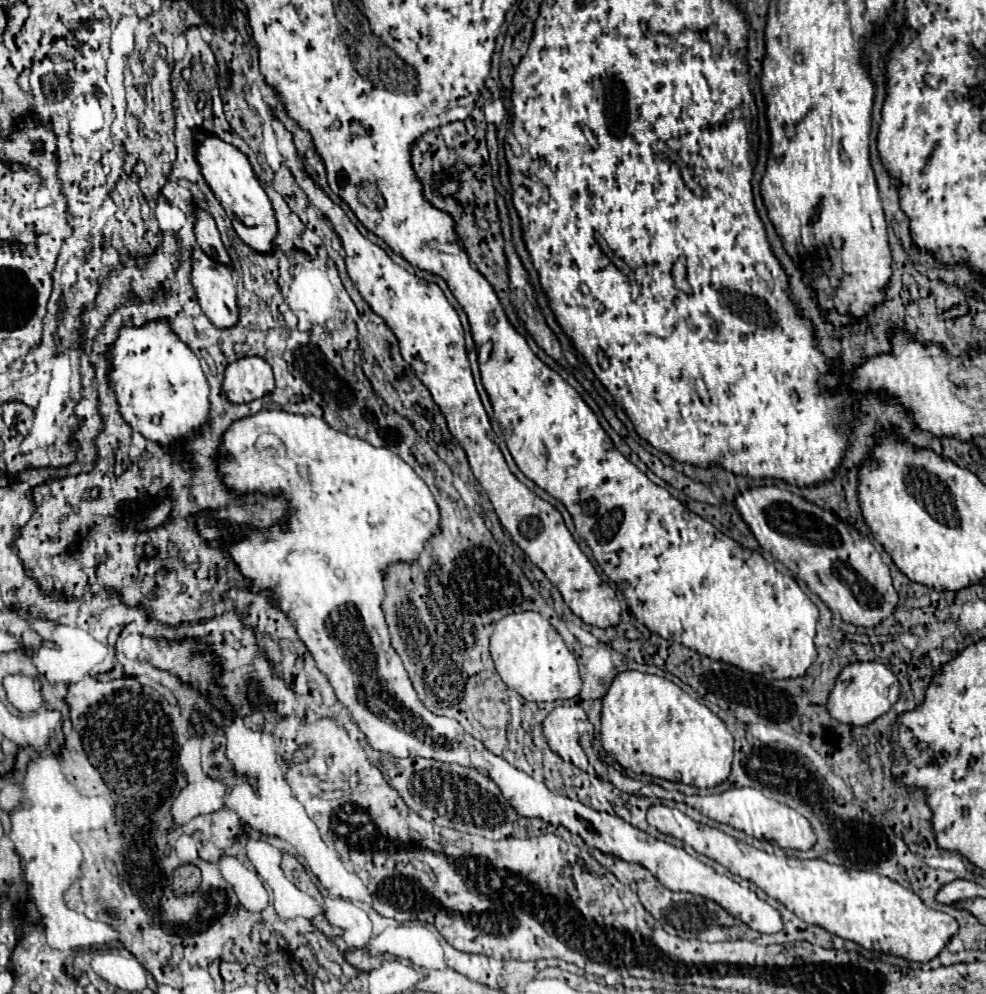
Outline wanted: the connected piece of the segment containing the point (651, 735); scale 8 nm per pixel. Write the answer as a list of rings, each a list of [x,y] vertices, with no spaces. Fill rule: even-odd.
[[[620,672],[602,700],[600,740],[604,750],[612,754],[622,768],[632,772],[650,774],[656,778],[684,782],[696,788],[710,788],[722,784],[730,774],[734,756],[734,738],[726,724],[704,704],[682,692],[674,682],[646,674],[646,672]]]

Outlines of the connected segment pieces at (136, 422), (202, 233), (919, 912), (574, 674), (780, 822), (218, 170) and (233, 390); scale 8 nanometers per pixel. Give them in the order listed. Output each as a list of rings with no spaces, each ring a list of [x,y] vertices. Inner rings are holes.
[[[152,322],[142,328],[122,328],[116,346],[112,348],[112,362],[114,368],[108,374],[108,380],[114,386],[122,418],[146,440],[162,444],[172,456],[182,452],[182,444],[190,442],[192,434],[202,430],[210,418],[210,388],[194,352],[170,332],[166,322]]]
[[[196,210],[196,216],[198,216],[198,222],[196,222],[196,240],[200,244],[200,248],[212,258],[212,260],[218,260],[220,264],[226,264],[228,268],[232,268],[232,260],[224,248],[224,242],[220,238],[220,232],[216,228],[216,222],[214,218],[204,212],[204,210]]]
[[[662,804],[650,806],[648,824],[658,828],[662,834],[682,840],[684,844],[692,846],[698,854],[704,854],[720,862],[732,874],[738,874],[740,878],[754,882],[770,898],[782,902],[804,922],[822,926],[830,934],[852,940],[862,948],[892,952],[896,956],[916,962],[930,962],[958,932],[958,922],[954,916],[928,908],[918,894],[878,872],[846,870],[820,858],[790,860],[786,856],[768,854],[764,850],[754,848],[752,844],[740,842],[724,834],[718,828],[702,826],[684,812]]]
[[[520,612],[504,616],[490,638],[490,654],[496,666],[496,672],[504,684],[516,690],[526,700],[534,702],[554,702],[574,698],[580,688],[580,672],[574,654],[566,648],[562,636],[556,628],[542,618],[538,612]]]
[[[736,788],[726,790],[721,794],[690,796],[690,798],[692,800],[688,804],[696,808],[698,812],[702,812],[704,816],[710,816],[716,822],[730,825],[757,839],[775,842],[780,848],[810,850],[816,844],[814,828],[810,828],[810,822],[802,814],[792,810],[788,804],[776,802],[764,796],[762,792],[756,792],[754,788]]]
[[[202,132],[198,134],[196,158],[202,166],[202,174],[208,186],[212,188],[212,192],[224,206],[226,214],[230,214],[230,220],[238,238],[256,252],[262,252],[262,254],[274,252],[274,240],[278,236],[278,222],[274,220],[274,208],[270,204],[270,198],[260,186],[248,158],[232,144],[226,144],[220,138],[208,136]]]
[[[258,356],[240,358],[226,368],[222,388],[234,404],[252,402],[274,390],[274,372],[270,364]]]

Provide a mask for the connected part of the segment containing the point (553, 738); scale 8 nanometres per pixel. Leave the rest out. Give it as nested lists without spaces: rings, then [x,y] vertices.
[[[556,706],[544,720],[544,736],[548,746],[564,760],[568,756],[578,768],[584,768],[588,762],[584,750],[578,744],[578,738],[592,732],[594,728],[580,706]]]

